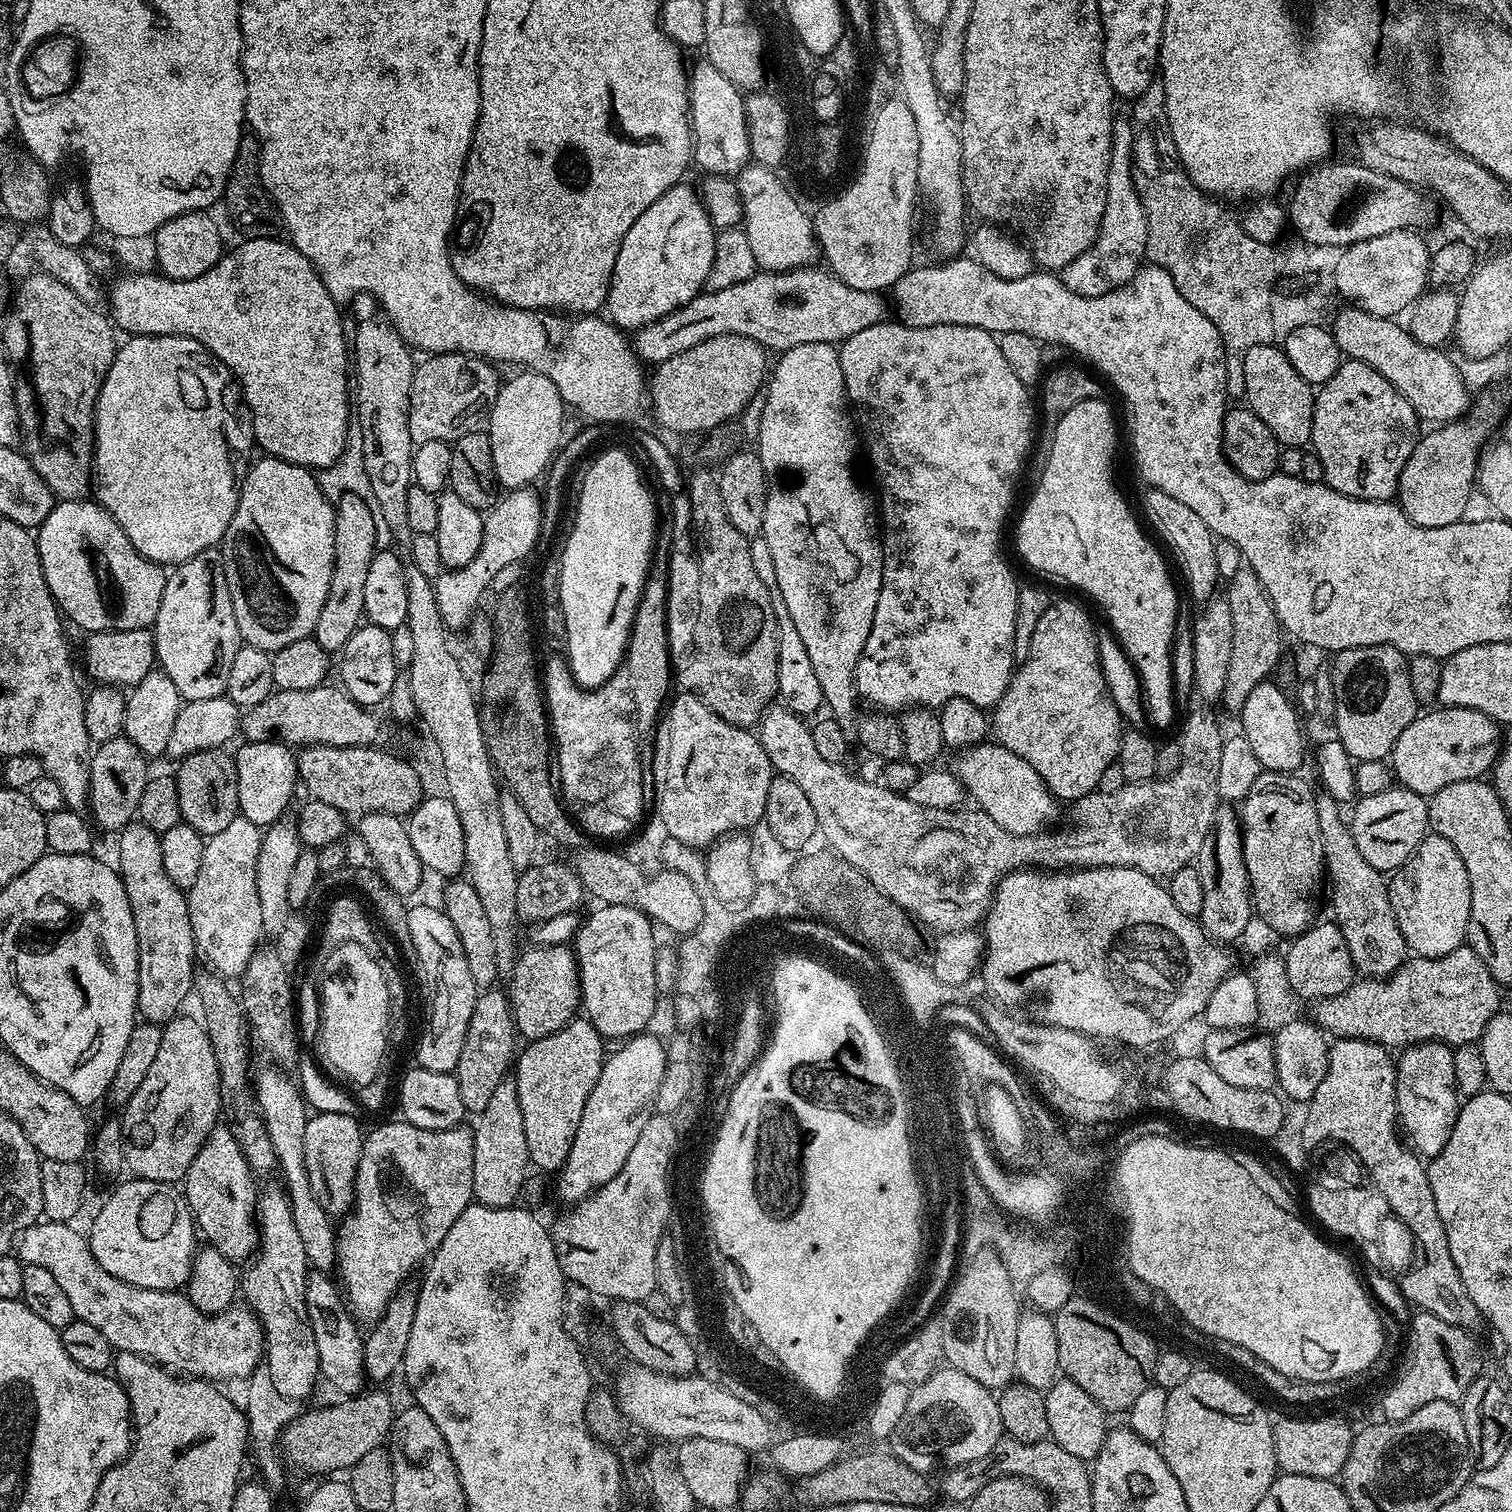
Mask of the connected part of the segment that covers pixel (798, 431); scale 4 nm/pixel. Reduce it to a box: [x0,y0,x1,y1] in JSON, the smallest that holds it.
[759,342,884,744]

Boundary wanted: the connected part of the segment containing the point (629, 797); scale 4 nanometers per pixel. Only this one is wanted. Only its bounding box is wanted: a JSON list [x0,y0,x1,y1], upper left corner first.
[542,539,674,821]

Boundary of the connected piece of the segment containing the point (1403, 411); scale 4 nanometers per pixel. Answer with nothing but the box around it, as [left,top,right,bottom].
[1310,359,1418,501]

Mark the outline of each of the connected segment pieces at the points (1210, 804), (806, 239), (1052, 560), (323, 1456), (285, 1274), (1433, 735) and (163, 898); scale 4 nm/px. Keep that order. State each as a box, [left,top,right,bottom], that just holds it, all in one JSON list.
[[758,706,1226,933],[736,166,818,272],[1016,398,1182,728],[282,1390,394,1474],[242,1191,321,1402],[1390,706,1502,798],[116,822,198,1026]]

